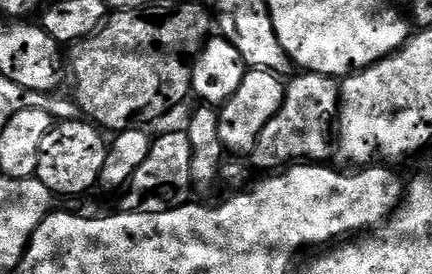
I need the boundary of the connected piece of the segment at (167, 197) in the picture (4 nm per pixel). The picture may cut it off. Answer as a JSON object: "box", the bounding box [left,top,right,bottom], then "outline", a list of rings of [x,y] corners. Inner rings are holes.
{"box":[121,129,192,214],"outline":[[[181,129],[170,130],[167,134],[155,137],[150,144],[148,160],[136,168],[131,176],[124,193],[121,195],[121,213],[124,214],[155,214],[156,212],[168,212],[181,206],[187,205],[186,198],[192,191],[192,144],[189,143],[189,136]]]}

